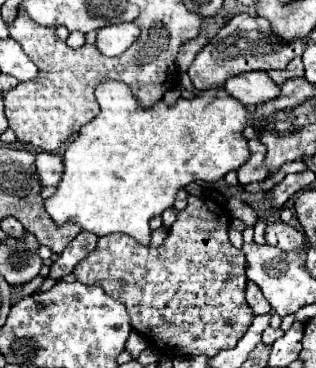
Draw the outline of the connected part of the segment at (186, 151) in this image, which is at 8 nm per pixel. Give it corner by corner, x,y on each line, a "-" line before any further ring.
108,80
96,88
96,98
100,114
80,130
78,138
64,152
62,178
56,192
44,200
48,216
58,226
80,224
84,232
94,236
120,232
136,238
144,246
150,246
150,220
174,204
176,192
182,186
188,186
194,180
216,182
230,170
238,170
250,156
248,142
242,136
246,126
246,108
222,88
206,90
194,100
180,98
174,106
158,102
152,108
140,108
126,84

